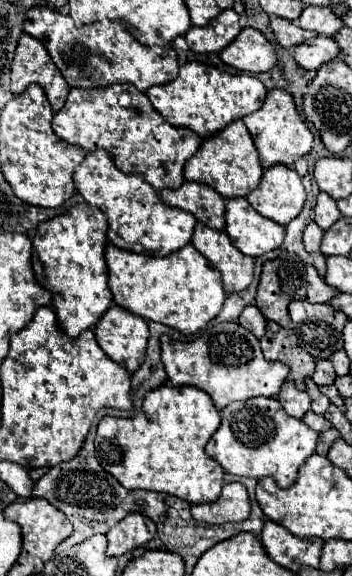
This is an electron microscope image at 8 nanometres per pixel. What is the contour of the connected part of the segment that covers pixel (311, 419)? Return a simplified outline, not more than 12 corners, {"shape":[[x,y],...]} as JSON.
{"shape":[[309,411],[303,421],[315,429],[325,431],[331,423],[321,415]]}

